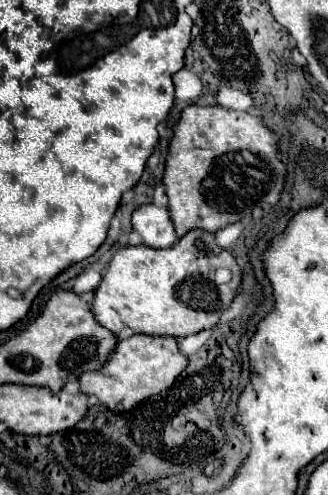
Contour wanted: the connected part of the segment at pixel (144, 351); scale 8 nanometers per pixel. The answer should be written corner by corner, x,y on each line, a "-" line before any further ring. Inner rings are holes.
132,335
118,343
114,355
106,361
100,371
82,373
80,387
82,393
94,395
100,403
108,405
110,411
128,411
140,401
154,397
174,385
178,375
186,369
188,357
180,353
176,337
152,337
152,335

